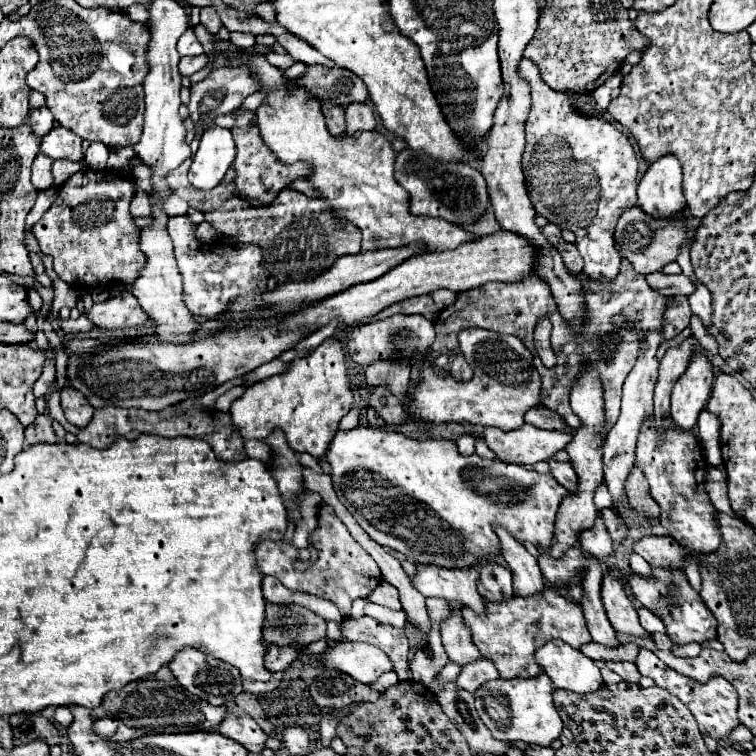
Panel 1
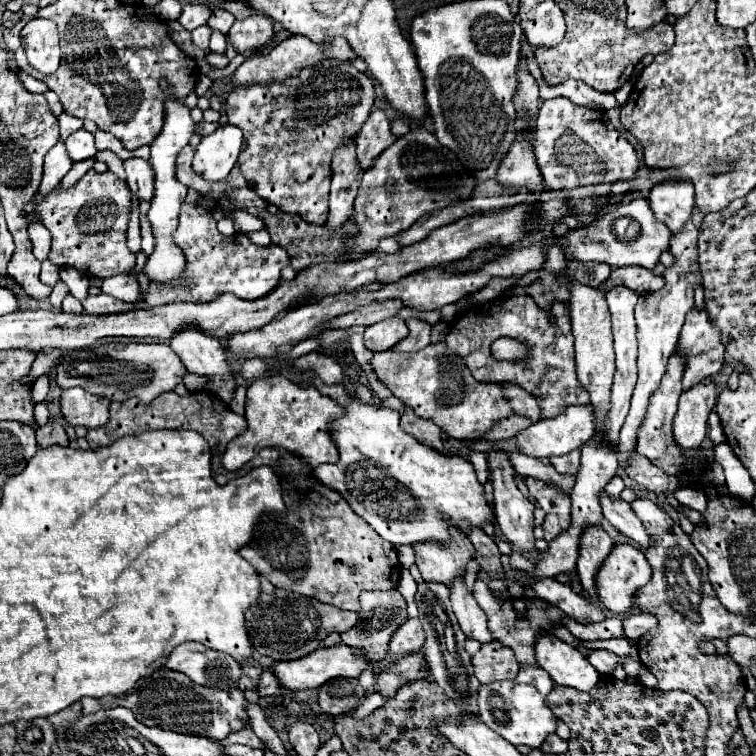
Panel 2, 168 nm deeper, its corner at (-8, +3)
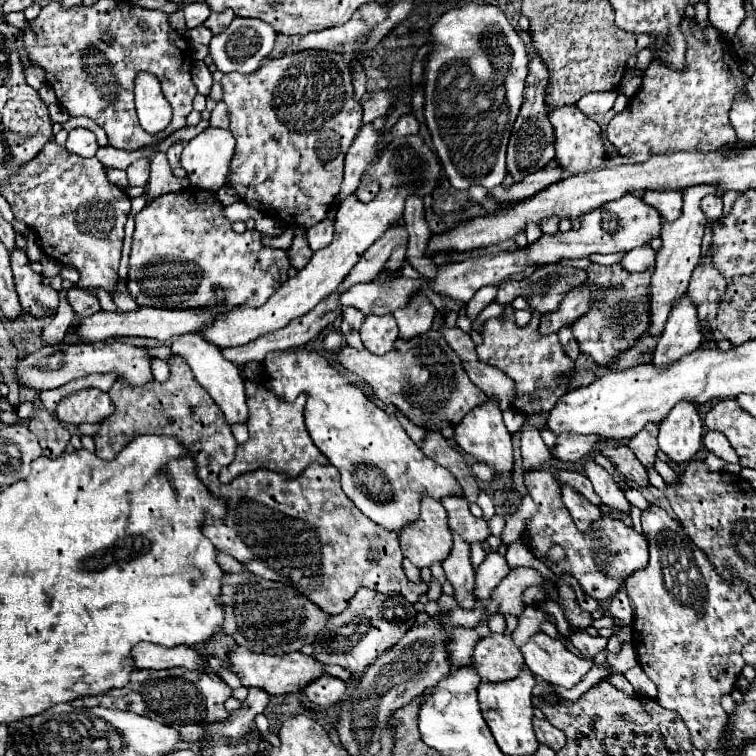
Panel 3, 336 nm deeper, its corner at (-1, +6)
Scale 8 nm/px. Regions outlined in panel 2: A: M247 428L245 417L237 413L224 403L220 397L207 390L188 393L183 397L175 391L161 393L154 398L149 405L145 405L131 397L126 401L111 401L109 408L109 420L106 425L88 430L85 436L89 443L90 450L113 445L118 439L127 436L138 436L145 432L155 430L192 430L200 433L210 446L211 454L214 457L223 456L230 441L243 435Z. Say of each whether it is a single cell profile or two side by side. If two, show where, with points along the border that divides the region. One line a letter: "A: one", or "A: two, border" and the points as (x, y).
A: one

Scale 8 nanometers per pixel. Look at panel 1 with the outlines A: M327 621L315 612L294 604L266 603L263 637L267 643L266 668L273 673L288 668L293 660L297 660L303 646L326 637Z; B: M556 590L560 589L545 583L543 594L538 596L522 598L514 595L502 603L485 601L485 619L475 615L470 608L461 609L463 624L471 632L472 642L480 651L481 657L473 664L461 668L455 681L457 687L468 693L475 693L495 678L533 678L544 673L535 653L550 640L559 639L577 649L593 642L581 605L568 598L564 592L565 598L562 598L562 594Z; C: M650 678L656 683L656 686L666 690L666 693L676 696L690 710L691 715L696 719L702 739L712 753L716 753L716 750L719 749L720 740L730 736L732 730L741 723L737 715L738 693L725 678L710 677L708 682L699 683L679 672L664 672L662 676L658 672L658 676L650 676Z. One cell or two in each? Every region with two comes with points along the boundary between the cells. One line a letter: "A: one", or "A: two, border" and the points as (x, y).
A: two, border (267, 645), (271, 643), (297, 643), (301, 648)
B: two, border (481, 657), (485, 657), (493, 664), (497, 669), (499, 677)
C: one

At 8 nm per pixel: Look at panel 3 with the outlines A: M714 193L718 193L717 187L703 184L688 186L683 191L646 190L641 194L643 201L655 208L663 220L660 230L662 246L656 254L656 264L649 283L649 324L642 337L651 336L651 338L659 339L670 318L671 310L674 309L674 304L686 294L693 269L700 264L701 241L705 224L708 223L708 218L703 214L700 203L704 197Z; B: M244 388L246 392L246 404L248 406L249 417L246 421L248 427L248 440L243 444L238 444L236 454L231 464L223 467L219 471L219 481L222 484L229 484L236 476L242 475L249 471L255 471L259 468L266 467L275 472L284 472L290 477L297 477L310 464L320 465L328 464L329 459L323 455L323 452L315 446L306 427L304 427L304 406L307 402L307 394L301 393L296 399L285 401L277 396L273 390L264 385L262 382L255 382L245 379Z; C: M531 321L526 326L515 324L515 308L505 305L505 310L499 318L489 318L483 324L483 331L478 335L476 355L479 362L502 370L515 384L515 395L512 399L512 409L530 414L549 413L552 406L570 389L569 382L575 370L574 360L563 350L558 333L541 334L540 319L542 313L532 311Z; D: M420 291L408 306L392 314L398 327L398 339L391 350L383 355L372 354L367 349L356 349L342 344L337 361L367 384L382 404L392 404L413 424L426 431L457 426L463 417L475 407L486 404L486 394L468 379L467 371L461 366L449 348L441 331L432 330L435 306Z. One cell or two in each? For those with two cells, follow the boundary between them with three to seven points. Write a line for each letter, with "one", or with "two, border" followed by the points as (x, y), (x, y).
A: two, border (682, 191), (681, 212), (673, 220), (663, 221)
B: one
C: one
D: two, border (430, 329), (412, 338), (398, 339)

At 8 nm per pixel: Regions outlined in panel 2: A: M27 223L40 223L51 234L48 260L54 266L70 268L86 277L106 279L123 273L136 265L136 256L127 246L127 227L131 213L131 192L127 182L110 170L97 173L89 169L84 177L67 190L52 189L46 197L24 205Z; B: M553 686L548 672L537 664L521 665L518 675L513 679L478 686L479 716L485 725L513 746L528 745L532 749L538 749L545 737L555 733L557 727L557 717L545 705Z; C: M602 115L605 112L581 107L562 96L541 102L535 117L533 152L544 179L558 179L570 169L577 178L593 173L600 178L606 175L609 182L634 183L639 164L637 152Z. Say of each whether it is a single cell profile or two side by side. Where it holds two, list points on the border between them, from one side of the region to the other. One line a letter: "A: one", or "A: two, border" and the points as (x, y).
A: one
B: one
C: one

